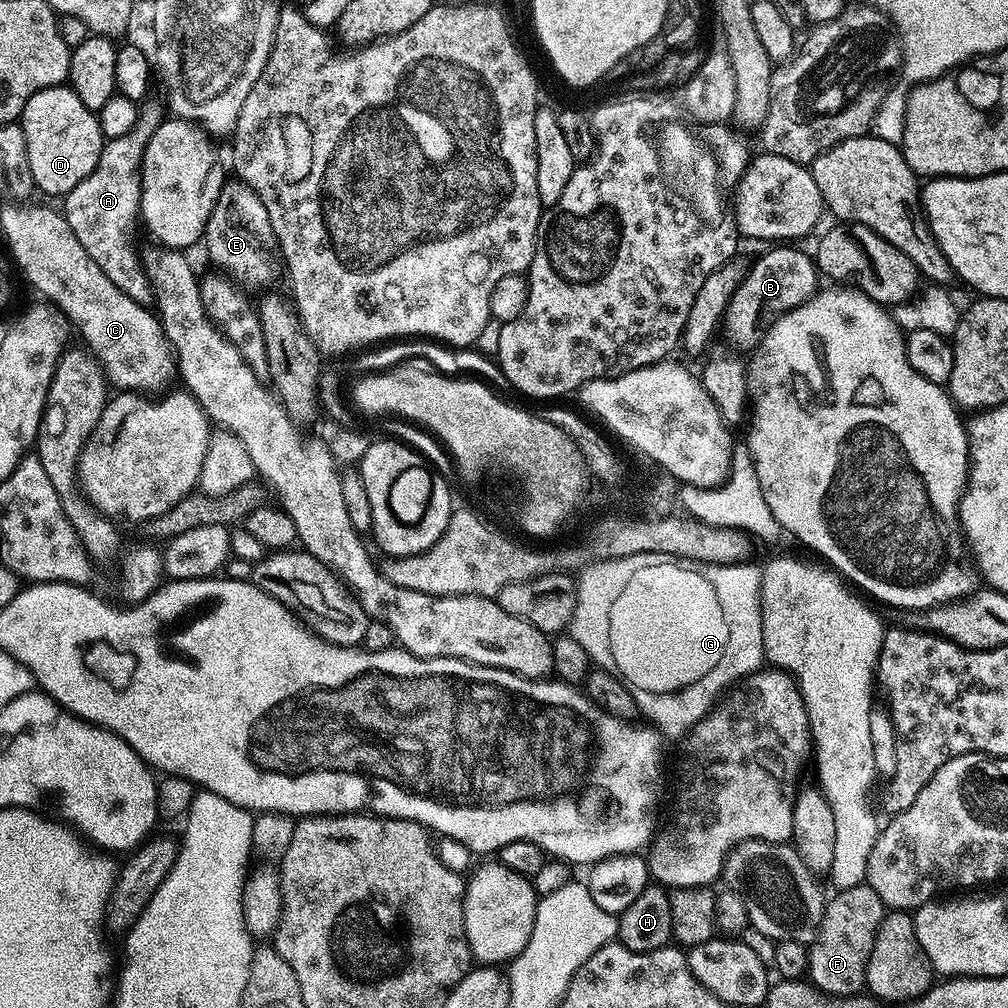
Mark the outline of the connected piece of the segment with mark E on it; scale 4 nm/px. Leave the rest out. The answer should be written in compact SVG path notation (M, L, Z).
M232 178L229 184L219 185L220 193L214 202L214 210L206 222L206 230L202 248L208 251L208 256L217 264L221 273L227 274L237 285L245 289L268 288L282 280L282 257L276 243L276 236L270 226L270 214L266 214L266 206L262 206L262 198L250 190L239 178Z

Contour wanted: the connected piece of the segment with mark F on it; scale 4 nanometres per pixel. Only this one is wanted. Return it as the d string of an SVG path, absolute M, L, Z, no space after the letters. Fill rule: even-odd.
M865 882L853 888L841 888L836 897L824 906L822 922L815 940L807 949L807 975L811 983L823 992L835 996L855 996L865 991L866 966L870 950L874 950L874 938L883 922L886 909L882 898Z

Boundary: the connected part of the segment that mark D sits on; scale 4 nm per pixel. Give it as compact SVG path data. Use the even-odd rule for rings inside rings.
M67 86L47 88L30 102L26 102L19 118L20 129L26 134L26 158L30 158L30 174L36 188L48 196L67 196L82 178L86 178L98 166L98 158L106 143L97 113L82 106L78 94Z

